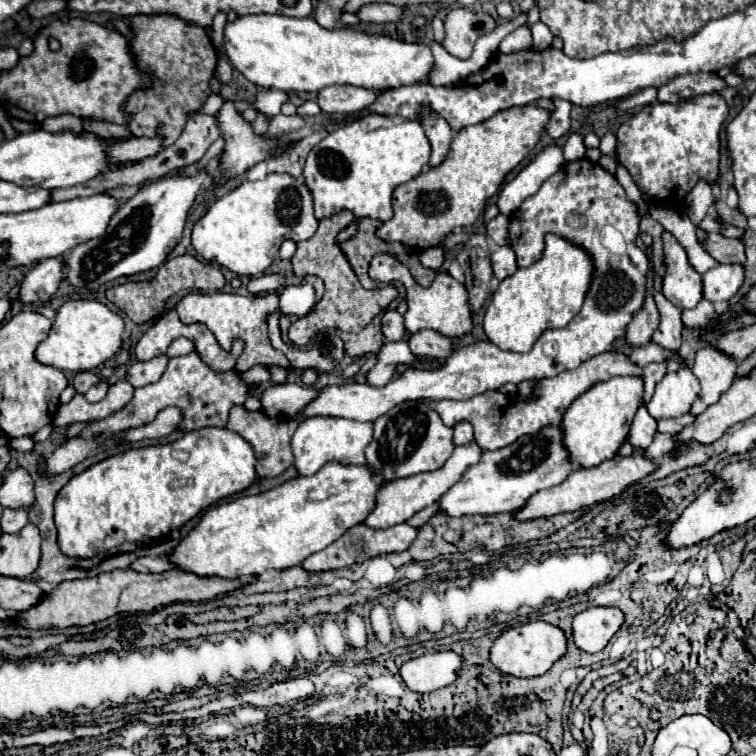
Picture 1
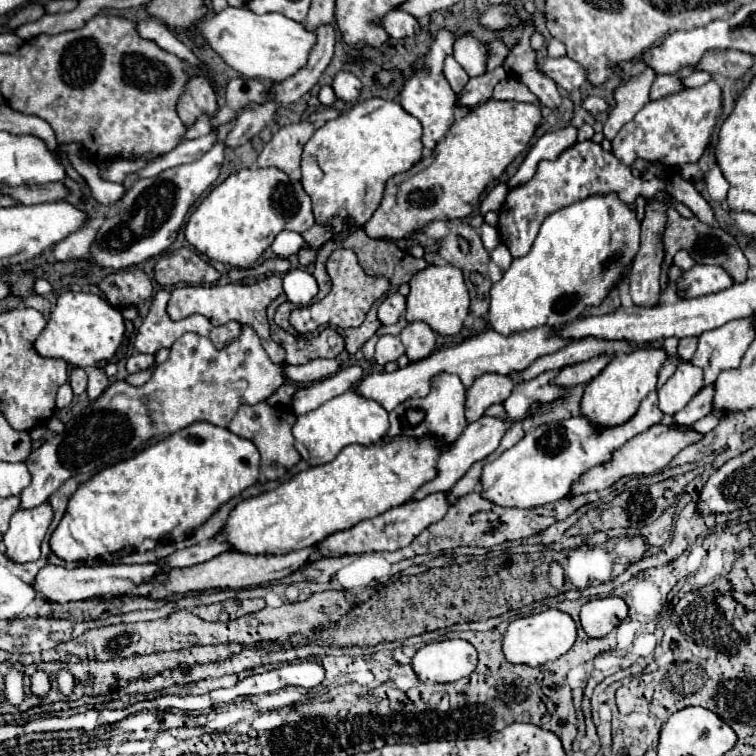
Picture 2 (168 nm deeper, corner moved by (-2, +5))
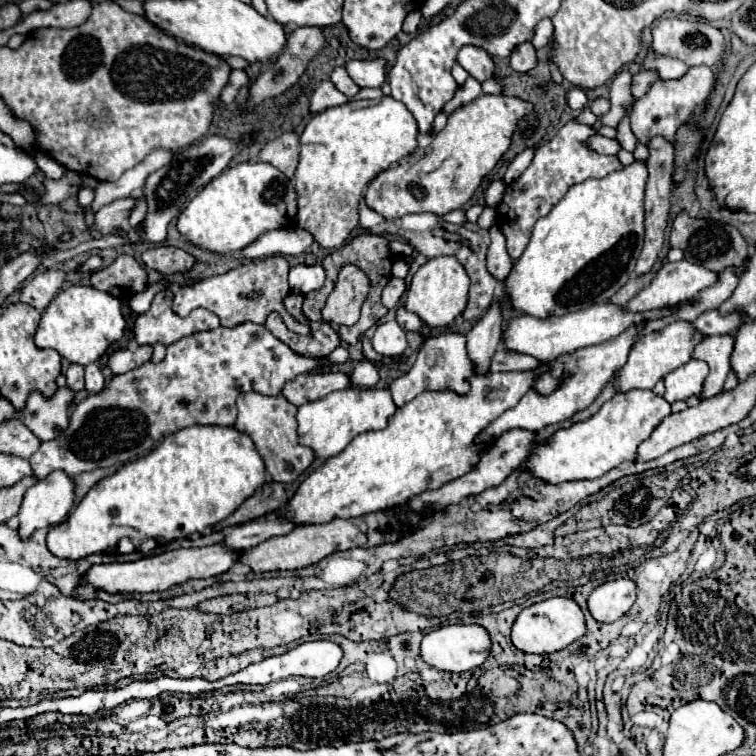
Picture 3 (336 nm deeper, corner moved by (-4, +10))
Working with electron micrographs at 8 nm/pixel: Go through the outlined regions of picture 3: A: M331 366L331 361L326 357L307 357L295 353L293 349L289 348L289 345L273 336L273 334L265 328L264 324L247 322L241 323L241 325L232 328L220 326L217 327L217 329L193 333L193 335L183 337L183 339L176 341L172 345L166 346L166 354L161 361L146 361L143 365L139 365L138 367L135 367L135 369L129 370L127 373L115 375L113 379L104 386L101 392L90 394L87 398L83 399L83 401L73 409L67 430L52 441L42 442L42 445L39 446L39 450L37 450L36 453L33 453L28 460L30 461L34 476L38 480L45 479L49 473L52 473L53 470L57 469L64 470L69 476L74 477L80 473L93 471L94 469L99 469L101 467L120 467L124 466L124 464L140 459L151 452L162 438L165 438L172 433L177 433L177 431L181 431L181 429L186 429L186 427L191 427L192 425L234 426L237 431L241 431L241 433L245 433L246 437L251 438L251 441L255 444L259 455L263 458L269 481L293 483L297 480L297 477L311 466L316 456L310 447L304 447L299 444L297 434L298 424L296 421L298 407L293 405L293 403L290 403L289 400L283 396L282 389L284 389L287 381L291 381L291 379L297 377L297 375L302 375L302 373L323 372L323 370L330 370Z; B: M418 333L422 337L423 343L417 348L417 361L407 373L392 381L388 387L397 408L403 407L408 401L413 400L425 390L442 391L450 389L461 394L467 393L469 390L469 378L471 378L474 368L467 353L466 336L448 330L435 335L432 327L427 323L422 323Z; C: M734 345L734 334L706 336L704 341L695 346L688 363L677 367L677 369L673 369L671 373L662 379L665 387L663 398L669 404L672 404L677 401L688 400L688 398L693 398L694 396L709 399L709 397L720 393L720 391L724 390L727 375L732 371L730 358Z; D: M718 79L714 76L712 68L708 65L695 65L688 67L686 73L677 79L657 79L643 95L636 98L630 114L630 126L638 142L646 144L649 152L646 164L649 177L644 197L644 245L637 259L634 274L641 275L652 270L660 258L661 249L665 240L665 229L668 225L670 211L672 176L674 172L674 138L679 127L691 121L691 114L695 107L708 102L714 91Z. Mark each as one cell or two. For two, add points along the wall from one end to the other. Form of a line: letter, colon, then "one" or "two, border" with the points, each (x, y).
A: two, border (281, 393), (268, 395), (254, 390), (241, 392), (235, 400), (237, 416), (234, 425)
B: one
C: two, border (691, 358), (702, 359), (708, 367), (708, 373), (702, 384), (700, 395)
D: two, border (646, 143), (654, 134), (659, 133), (673, 144)

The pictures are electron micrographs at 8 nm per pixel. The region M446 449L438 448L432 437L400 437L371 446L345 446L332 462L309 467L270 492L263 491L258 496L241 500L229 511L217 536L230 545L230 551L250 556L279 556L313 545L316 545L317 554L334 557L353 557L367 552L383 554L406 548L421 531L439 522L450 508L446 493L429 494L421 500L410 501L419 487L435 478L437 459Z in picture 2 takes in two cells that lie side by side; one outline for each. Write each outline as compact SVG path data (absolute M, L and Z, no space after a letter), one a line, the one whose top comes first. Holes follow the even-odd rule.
M400 437L371 446L345 446L332 462L309 467L270 492L263 491L258 496L241 500L229 511L227 521L217 536L230 545L230 551L250 556L279 556L319 545L330 534L353 528L363 520L375 518L390 508L410 501L419 487L435 478L437 459L446 449L438 448L432 437Z
M446 493L429 494L429 496L421 500L405 502L401 506L386 510L383 514L375 516L375 518L359 522L353 528L330 534L319 545L316 545L317 554L334 557L353 557L367 552L383 554L384 552L394 552L395 550L406 548L419 536L421 531L431 526L431 524L439 522L449 508L450 505L446 501Z

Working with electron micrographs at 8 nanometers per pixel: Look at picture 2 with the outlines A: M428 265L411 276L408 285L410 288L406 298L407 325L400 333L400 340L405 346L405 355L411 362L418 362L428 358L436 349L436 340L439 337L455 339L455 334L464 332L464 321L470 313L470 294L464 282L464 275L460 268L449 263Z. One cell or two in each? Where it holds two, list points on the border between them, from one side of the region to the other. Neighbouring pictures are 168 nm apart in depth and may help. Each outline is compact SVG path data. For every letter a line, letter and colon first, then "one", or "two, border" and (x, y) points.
A: two, border (408, 323), (417, 320), (424, 321), (440, 336)

